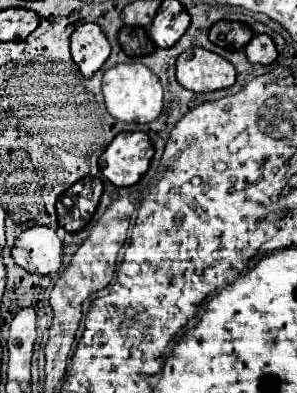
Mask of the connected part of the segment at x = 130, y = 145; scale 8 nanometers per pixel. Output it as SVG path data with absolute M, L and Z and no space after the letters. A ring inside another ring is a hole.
M144 132L118 134L100 156L100 170L114 186L132 186L148 170L154 156L152 142Z

